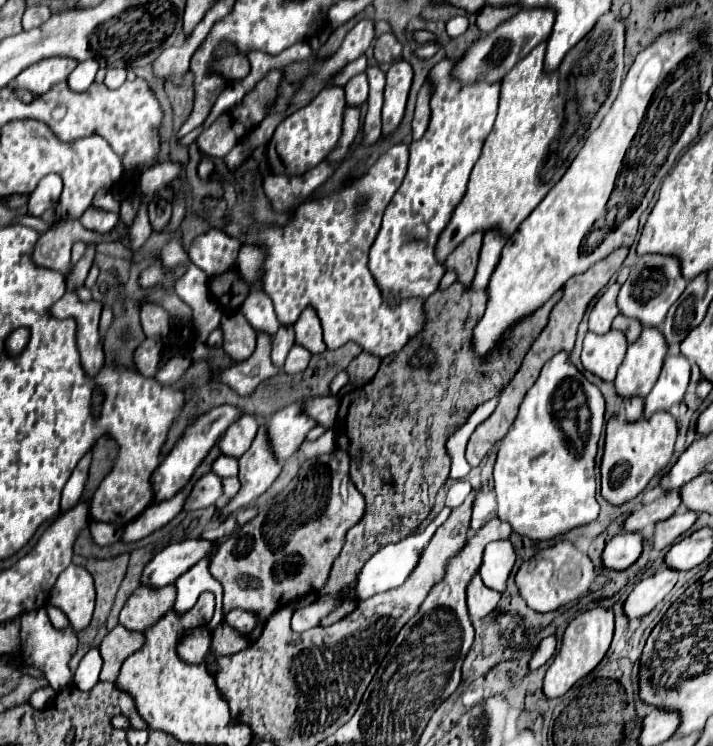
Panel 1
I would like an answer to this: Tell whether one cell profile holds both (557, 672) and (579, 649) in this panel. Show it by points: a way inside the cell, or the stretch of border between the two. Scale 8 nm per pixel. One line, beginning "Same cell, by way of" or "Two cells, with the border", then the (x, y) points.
Same cell, by way of (574, 664)

